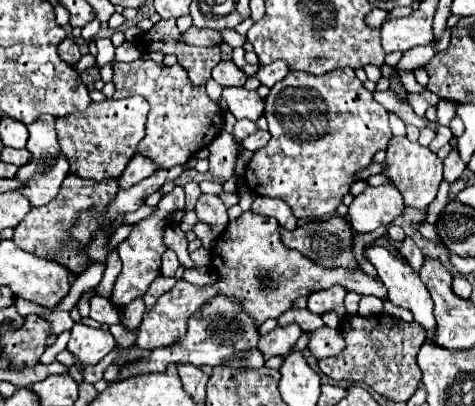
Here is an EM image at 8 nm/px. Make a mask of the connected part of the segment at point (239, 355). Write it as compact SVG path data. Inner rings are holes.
M224 296L212 298L208 304L202 306L190 320L188 320L188 332L186 336L166 348L154 348L146 358L134 360L130 366L126 366L118 378L128 378L134 374L144 372L162 372L170 362L176 364L192 364L192 366L228 366L228 368L262 368L262 352L258 350L258 332L250 316L246 316L242 310L236 308L232 300L226 300Z

